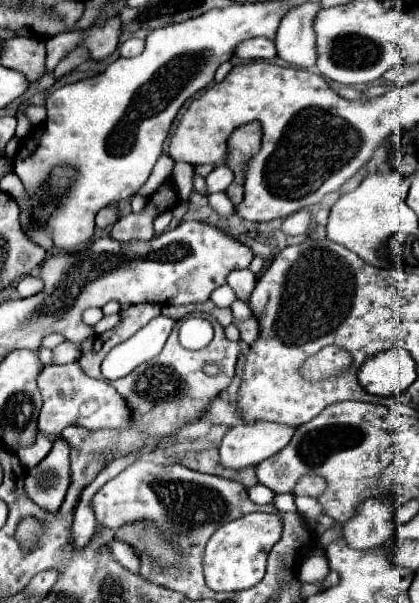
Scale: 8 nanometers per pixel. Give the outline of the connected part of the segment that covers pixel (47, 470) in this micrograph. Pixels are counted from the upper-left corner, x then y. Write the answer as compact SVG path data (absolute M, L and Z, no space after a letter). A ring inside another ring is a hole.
M59 436L55 438L53 450L29 470L29 476L25 478L25 492L41 508L57 512L65 498L69 482L69 444Z

